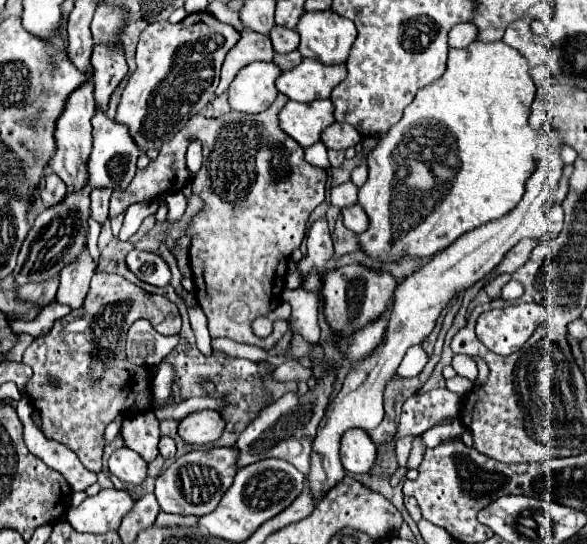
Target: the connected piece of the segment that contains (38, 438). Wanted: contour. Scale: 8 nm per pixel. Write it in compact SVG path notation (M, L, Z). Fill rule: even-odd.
M21 397L21 401L17 403L17 415L25 427L25 443L29 451L39 457L47 467L59 471L74 492L85 491L96 483L97 475L93 471L87 471L71 449L43 437L43 433L31 419L31 411L31 401L27 397Z

